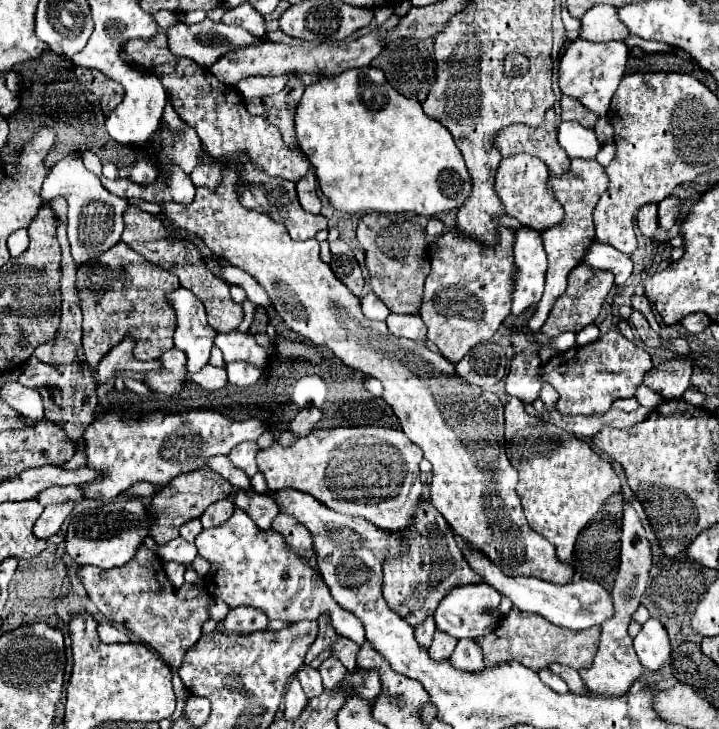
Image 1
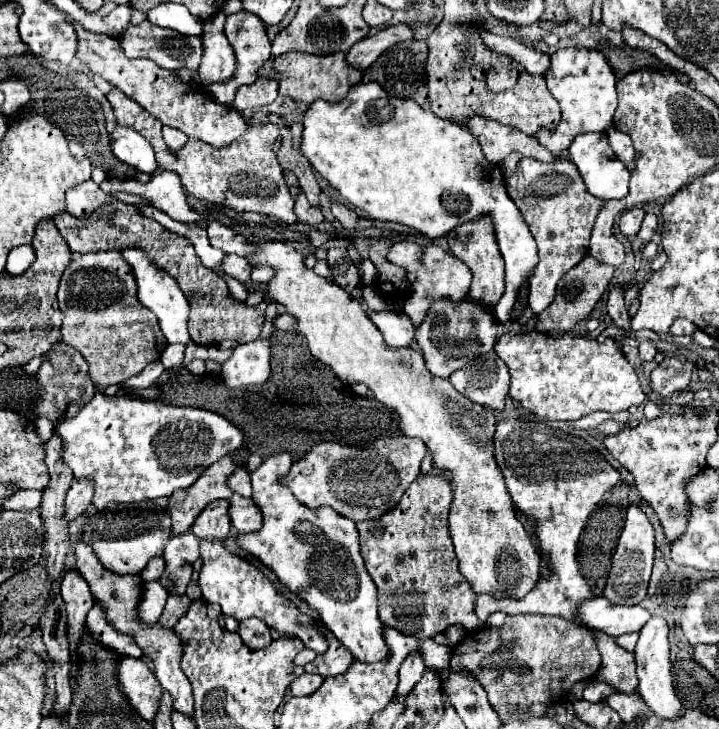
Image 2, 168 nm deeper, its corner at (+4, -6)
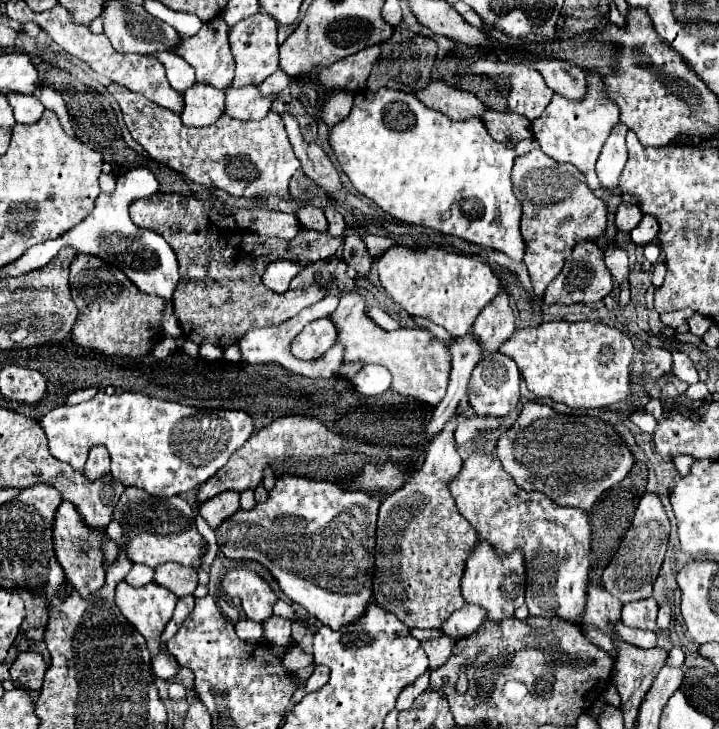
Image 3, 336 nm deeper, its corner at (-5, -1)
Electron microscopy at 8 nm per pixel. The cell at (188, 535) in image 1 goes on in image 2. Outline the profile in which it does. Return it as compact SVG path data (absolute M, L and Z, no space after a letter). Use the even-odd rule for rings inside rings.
M192 531L174 535L168 541L164 549L166 569L158 581L170 595L182 595L186 591L192 579L192 563L198 557L200 557L200 545L198 537Z

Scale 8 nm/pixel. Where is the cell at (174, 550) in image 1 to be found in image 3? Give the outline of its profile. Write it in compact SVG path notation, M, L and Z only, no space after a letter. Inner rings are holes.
M133 564L131 572L127 574L125 580L127 580L131 586L139 588L139 586L145 586L145 584L153 582L153 574L155 574L155 568L143 566L143 564Z

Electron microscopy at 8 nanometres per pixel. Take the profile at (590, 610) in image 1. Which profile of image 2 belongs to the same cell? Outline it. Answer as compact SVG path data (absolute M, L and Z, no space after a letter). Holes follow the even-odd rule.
M604 597L590 599L588 603L582 603L578 617L594 629L600 629L612 637L624 635L624 633L638 633L644 623L650 619L650 613L640 605L612 605Z

